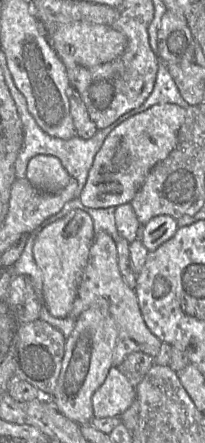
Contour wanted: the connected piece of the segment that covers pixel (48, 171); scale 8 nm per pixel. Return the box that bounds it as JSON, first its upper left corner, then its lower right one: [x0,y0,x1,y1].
[27,154,71,193]

